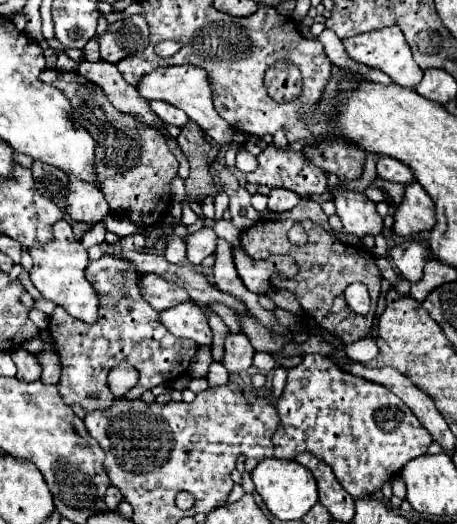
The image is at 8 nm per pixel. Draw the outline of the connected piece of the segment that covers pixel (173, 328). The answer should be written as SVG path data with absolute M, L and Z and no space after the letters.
M180 303L168 311L160 311L160 323L176 337L192 339L198 345L212 343L212 331L208 327L208 317L194 303Z

